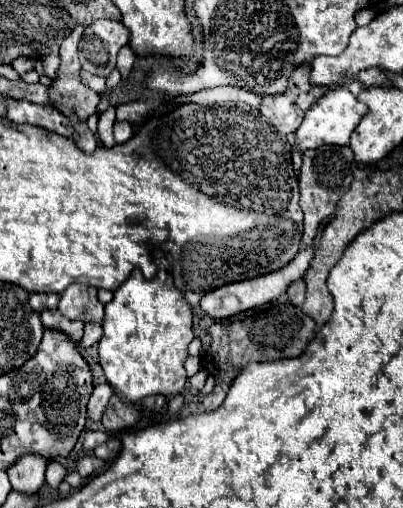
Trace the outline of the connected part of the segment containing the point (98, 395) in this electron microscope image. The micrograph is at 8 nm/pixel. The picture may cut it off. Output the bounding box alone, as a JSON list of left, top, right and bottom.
[87,382,113,420]

